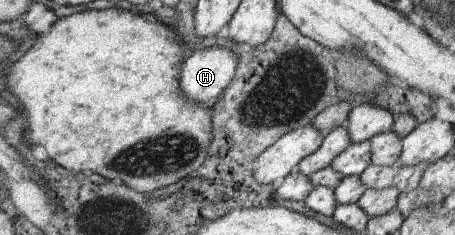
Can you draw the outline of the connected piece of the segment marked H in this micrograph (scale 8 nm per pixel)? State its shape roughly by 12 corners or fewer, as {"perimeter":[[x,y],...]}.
{"perimeter":[[216,45],[187,55],[180,93],[214,103],[240,55]]}

